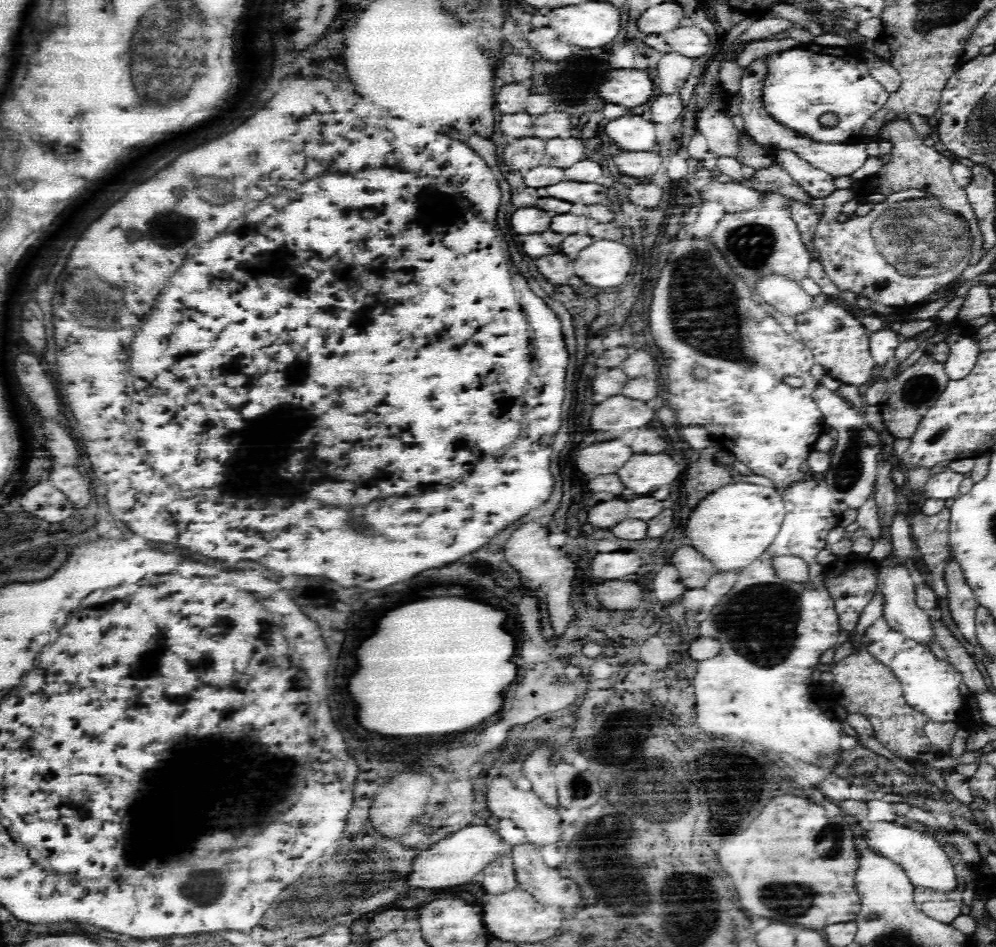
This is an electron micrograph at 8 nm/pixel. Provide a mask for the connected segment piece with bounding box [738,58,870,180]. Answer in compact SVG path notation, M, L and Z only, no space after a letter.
M760 58L758 62L754 62L750 66L750 70L744 72L742 76L742 86L740 86L740 112L742 120L744 120L744 128L746 128L746 136L754 140L754 144L758 144L760 148L776 154L776 152L788 152L794 154L798 160L804 160L804 164L810 164L826 174L830 174L834 180L840 176L852 176L856 170L860 170L866 160L870 158L866 152L868 142L860 142L860 144L826 144L826 142L814 142L812 138L794 134L788 126L778 124L774 118L768 116L768 112L764 112L762 106L762 78L764 78L764 66L766 62L762 62L764 58Z

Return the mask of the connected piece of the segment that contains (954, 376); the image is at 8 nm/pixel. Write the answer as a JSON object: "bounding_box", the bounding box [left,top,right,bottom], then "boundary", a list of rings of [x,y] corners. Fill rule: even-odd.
{"bounding_box":[944,332,980,380],"boundary":[[[970,332],[956,334],[946,340],[950,346],[950,356],[944,362],[944,372],[948,380],[962,380],[970,374],[970,370],[976,364],[976,358],[980,354],[980,342],[974,344]]]}

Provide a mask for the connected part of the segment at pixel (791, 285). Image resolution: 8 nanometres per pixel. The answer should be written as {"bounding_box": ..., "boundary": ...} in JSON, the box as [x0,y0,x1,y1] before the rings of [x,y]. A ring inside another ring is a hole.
{"bounding_box":[756,274,814,320],"boundary":[[[776,274],[764,276],[756,288],[764,304],[770,304],[776,312],[794,320],[810,312],[810,308],[814,306],[812,298],[800,288],[800,284]]]}

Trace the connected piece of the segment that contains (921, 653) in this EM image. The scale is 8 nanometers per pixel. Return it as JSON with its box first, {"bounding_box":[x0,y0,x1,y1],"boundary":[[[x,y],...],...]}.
{"bounding_box":[866,630,964,724],"boundary":[[[888,630],[886,638],[882,638],[878,644],[870,644],[866,648],[878,662],[886,664],[902,682],[904,700],[910,708],[926,714],[930,722],[956,722],[962,724],[964,718],[964,702],[958,696],[958,682],[962,680],[962,674],[948,662],[938,662],[930,648],[918,644],[916,640],[910,640],[902,636],[898,630]]]}

